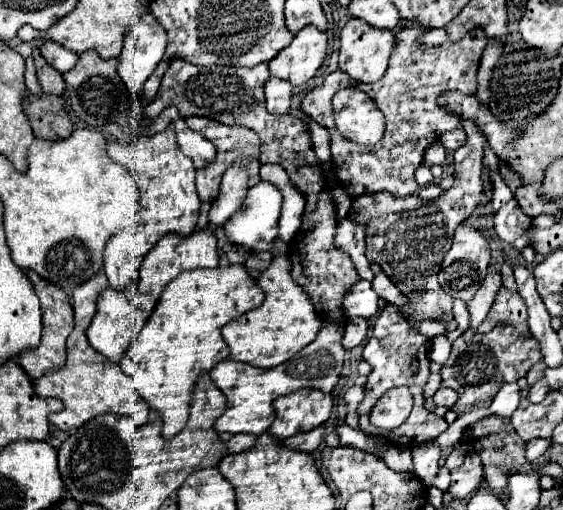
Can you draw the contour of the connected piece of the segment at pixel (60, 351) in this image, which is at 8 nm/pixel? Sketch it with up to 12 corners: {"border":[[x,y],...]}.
{"border":[[27,272],[43,312],[37,348],[23,350],[21,368],[35,380],[65,364],[73,330],[67,294]]}

